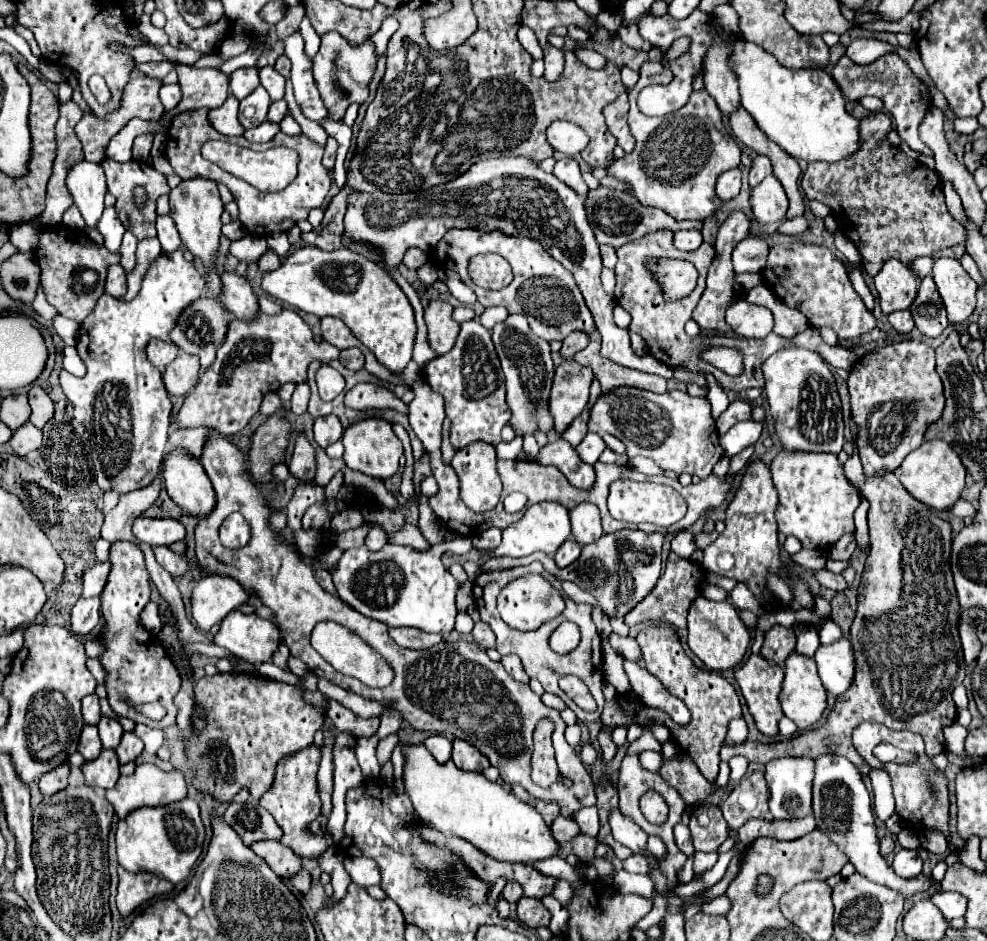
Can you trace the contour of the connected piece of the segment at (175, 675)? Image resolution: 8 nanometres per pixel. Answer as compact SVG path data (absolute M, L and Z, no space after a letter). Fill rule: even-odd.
M118 541L118 543L112 543L110 547L110 563L112 563L112 571L102 591L102 615L106 619L106 625L102 627L98 635L100 643L104 645L104 653L100 653L98 659L106 671L106 691L108 691L110 707L118 715L128 717L134 723L166 729L176 721L178 709L174 705L174 697L180 691L182 681L180 681L180 673L176 665L170 661L158 637L152 635L140 623L140 611L150 601L150 577L144 565L144 553L134 543ZM122 695L132 701L132 707L120 701ZM144 703L160 703L168 711L166 717L160 721L148 719L136 709L138 705L144 705Z

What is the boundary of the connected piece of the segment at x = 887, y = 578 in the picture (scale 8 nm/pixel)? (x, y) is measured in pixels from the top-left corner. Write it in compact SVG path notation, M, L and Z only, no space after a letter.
M856 453L846 461L844 473L870 501L870 555L860 577L856 619L848 635L856 653L856 675L852 685L836 699L836 707L820 729L768 745L752 741L724 745L720 751L722 761L742 755L752 763L766 765L770 759L780 757L812 759L824 753L836 753L848 757L860 775L868 777L870 767L852 745L852 729L862 721L884 723L896 731L908 729L920 733L930 757L944 751L942 729L956 719L952 691L964 681L964 659L956 615L960 605L950 573L950 523L940 519L926 505L916 503L894 473L868 479L862 473L862 463Z

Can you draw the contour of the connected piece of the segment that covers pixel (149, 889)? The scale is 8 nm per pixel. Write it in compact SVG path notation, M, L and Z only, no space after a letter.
M118 867L120 883L118 883L118 911L122 917L128 917L136 907L140 907L144 901L156 897L156 895L168 895L172 893L174 885L166 879L154 877L152 873L130 873L122 867Z

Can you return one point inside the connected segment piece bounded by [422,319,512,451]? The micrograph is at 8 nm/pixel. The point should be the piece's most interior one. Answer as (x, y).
(470, 379)

